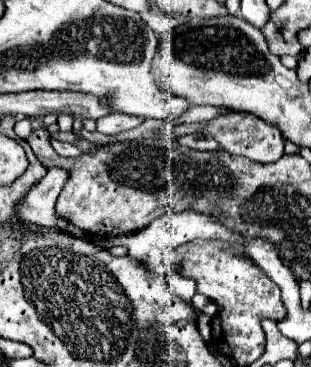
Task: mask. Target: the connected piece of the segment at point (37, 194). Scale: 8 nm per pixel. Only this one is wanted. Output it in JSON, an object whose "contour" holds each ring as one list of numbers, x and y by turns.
{"contour":[[64,167,48,169,46,177,40,183,36,183,22,199,22,203,18,207,18,217,26,223,58,227,69,231,76,237,88,238,86,231,56,215,56,199,66,181,68,181,68,169,64,169]]}

